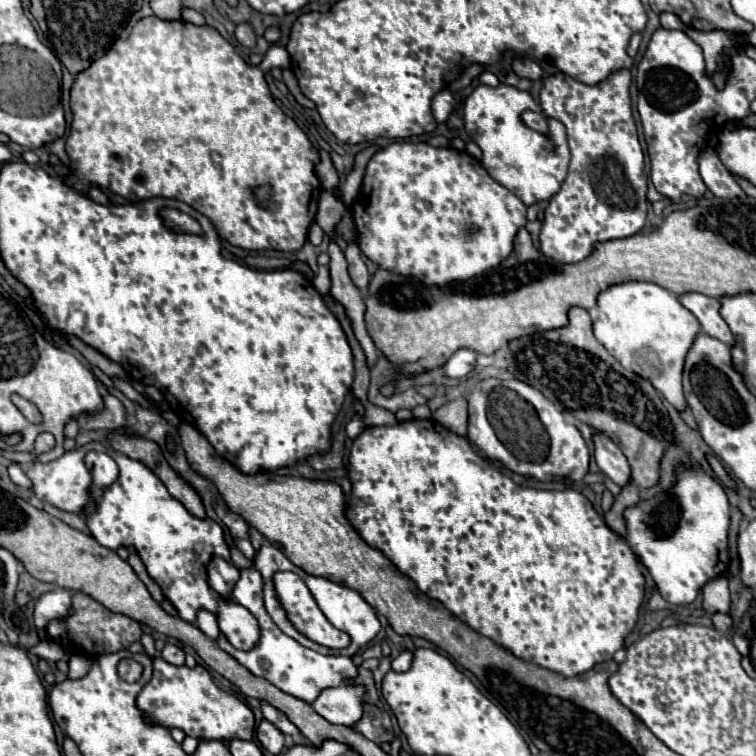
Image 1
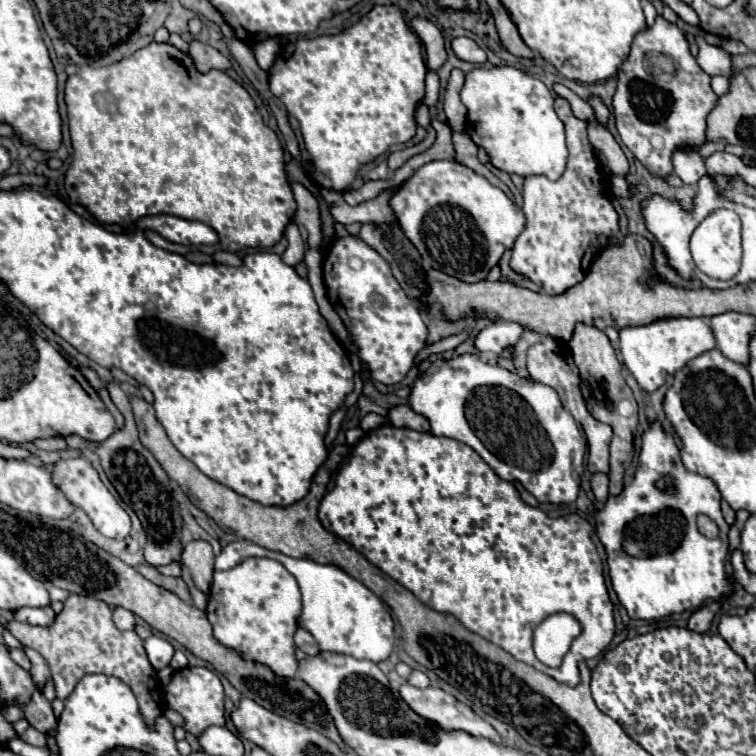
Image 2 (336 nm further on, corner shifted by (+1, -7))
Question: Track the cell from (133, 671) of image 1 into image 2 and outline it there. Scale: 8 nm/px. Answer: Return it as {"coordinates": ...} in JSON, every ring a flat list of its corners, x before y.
{"coordinates":[[70,594,64,602,64,610,56,616,56,622,52,626,42,628,12,620,8,622,8,632,24,646,38,650,46,658,56,682,56,696,60,700,66,700,72,694,82,676,102,672,124,680,132,688,140,704,140,714,144,716,148,726,152,726,154,720,164,712,160,684,156,680,156,670,148,662,144,640,136,632,118,630,112,620,112,608,106,602,90,596]]}

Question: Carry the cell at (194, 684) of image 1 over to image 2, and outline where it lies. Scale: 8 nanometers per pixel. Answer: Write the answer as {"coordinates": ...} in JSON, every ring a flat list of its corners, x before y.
{"coordinates":[[182,668,174,672,172,680,164,688,164,706,176,710,184,718,184,730,200,736,208,726,226,726,224,712,224,688,214,672,208,668]]}

